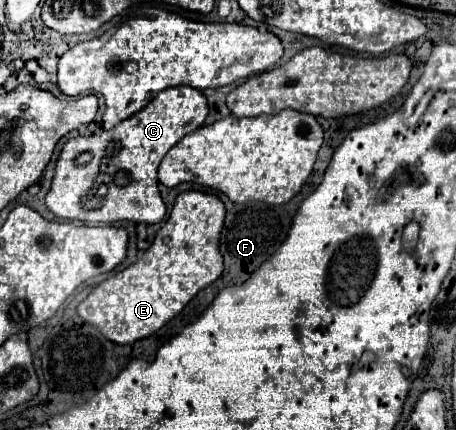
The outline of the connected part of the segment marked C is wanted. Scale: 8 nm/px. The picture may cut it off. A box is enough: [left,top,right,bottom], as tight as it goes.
[46,86,208,222]

